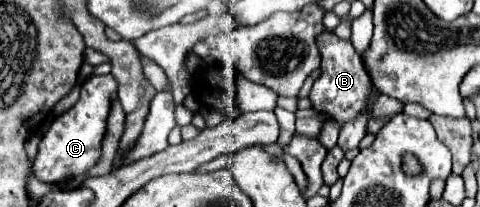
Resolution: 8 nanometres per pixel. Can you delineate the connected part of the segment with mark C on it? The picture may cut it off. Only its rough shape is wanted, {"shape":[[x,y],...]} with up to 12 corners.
{"shape":[[91,76],[41,140],[35,176],[55,184],[99,162],[117,98]]}

